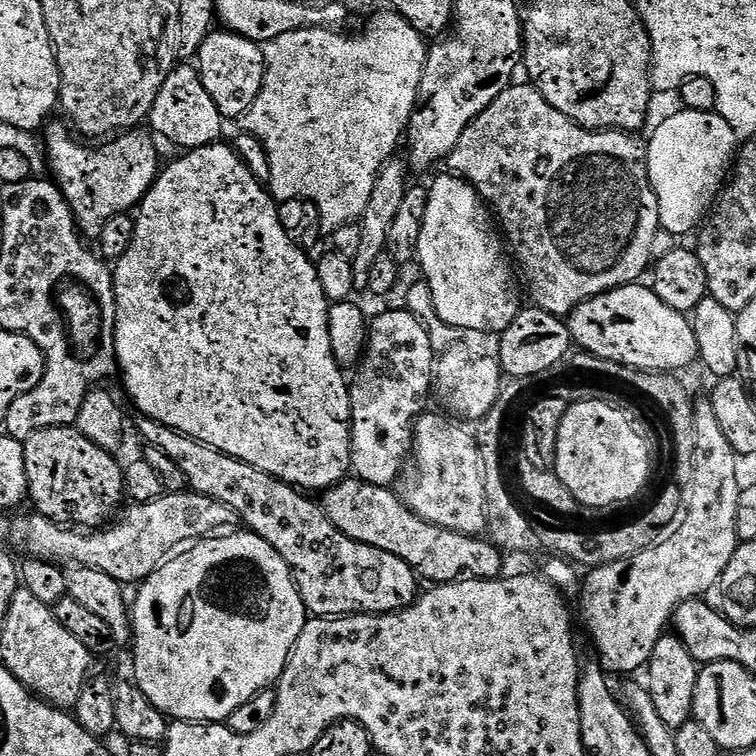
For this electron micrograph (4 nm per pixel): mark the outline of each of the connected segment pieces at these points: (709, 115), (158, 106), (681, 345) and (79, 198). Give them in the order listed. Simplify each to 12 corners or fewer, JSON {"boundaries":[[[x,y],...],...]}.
{"boundaries":[[[719,112],[646,140],[660,227],[695,233],[738,151]],[[184,62],[162,84],[148,124],[192,151],[217,143],[224,118]],[[644,282],[582,302],[577,349],[680,374],[698,342]],[[60,124],[42,136],[51,179],[88,238],[131,213],[162,168],[129,130],[87,148]]]}

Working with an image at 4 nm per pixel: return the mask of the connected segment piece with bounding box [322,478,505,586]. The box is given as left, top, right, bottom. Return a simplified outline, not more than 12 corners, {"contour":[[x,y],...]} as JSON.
{"contour":[[391,487],[323,493],[346,538],[402,558],[429,585],[495,580],[491,540],[426,522]]}

